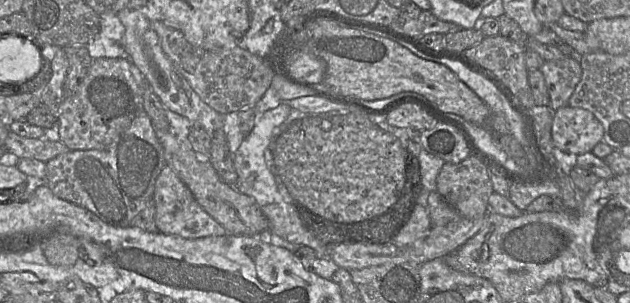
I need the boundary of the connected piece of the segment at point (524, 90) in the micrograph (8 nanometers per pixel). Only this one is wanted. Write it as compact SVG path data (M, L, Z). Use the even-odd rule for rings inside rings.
M500 34L486 36L480 43L463 52L493 72L524 108L531 109L535 105L528 82L523 42L512 41Z

